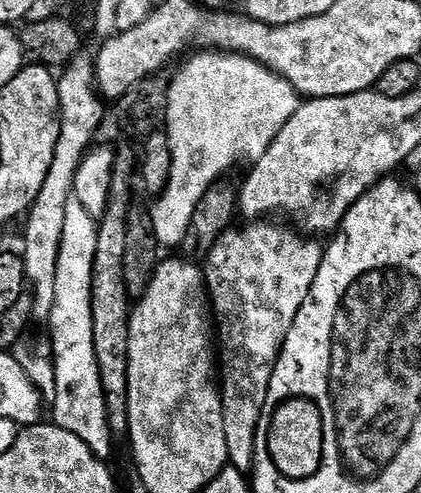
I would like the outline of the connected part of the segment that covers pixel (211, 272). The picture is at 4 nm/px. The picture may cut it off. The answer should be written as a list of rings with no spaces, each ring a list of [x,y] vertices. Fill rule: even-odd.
[[[254,219],[227,229],[204,259],[206,288],[217,314],[216,345],[220,350],[220,388],[229,464],[244,474],[254,468],[256,435],[272,371],[284,339],[292,331],[292,323],[300,307],[304,307],[312,283],[316,283],[316,271],[320,271],[324,252],[323,242],[318,242],[321,240],[307,239],[301,232],[293,233],[272,222]]]

